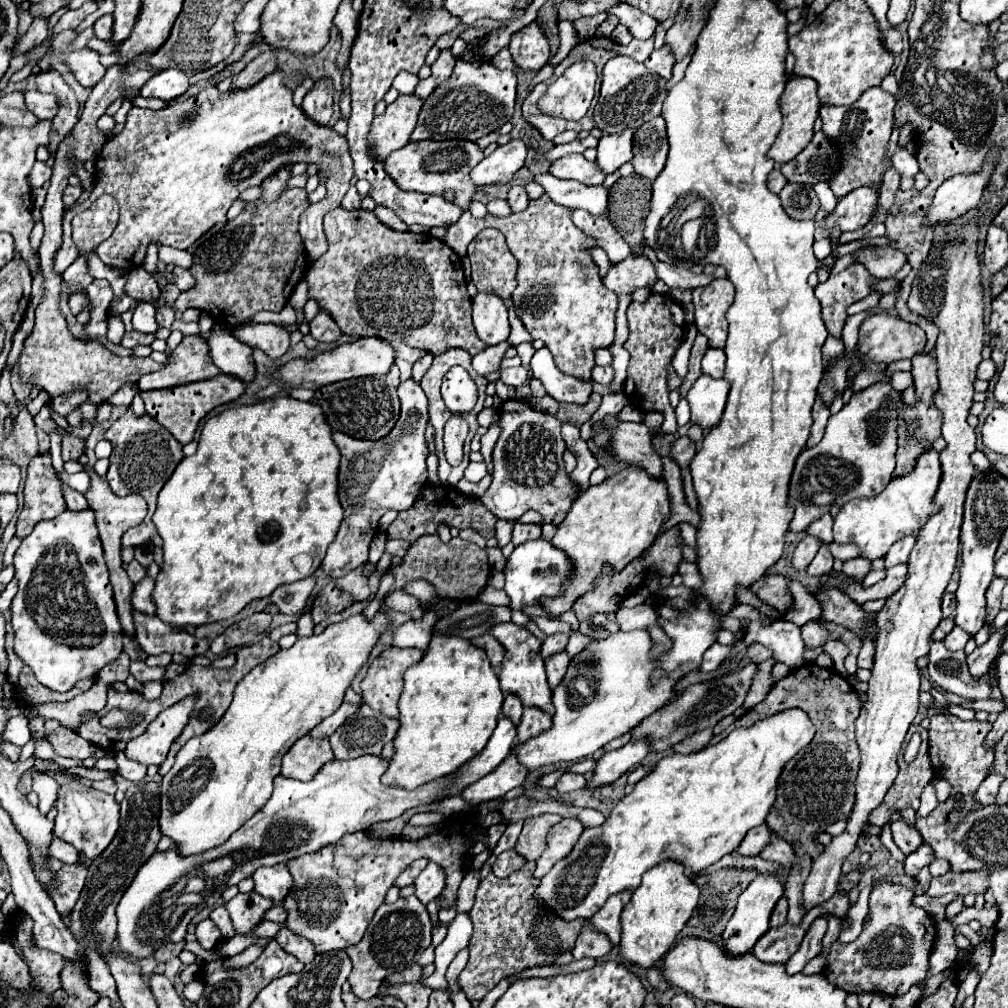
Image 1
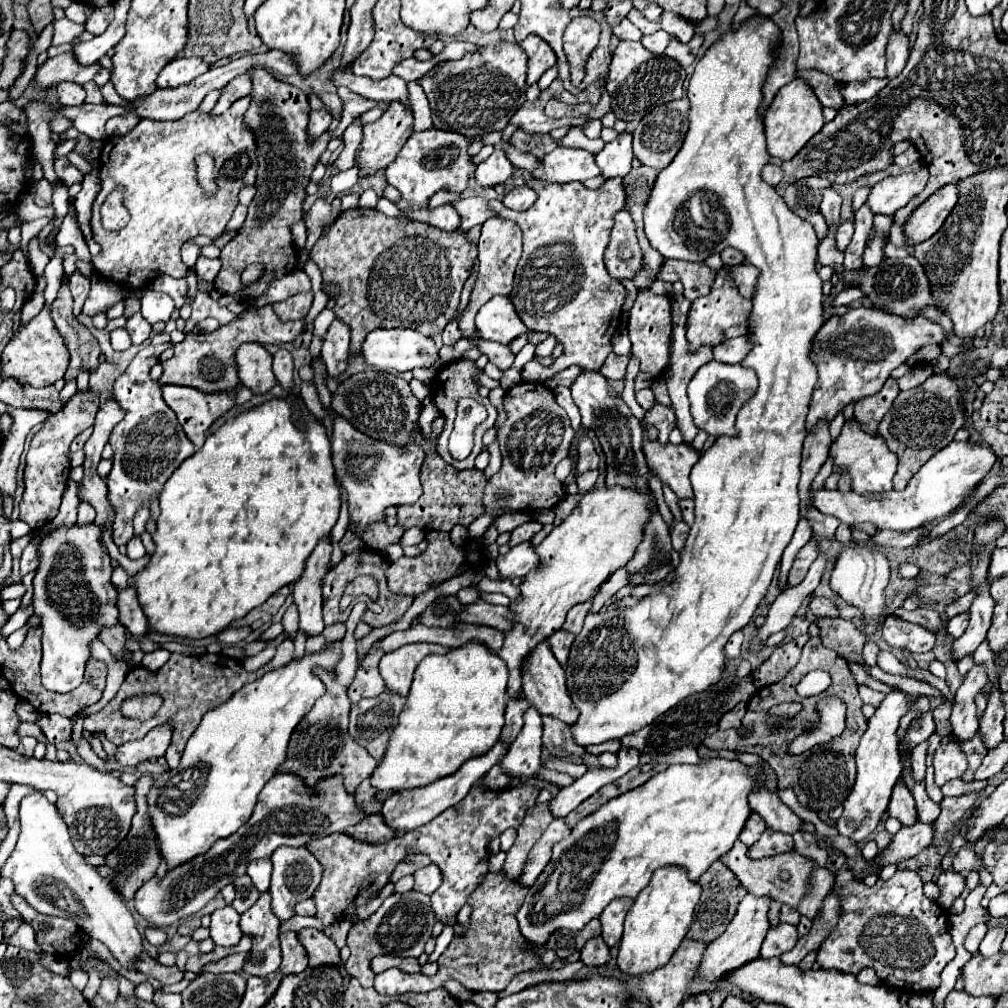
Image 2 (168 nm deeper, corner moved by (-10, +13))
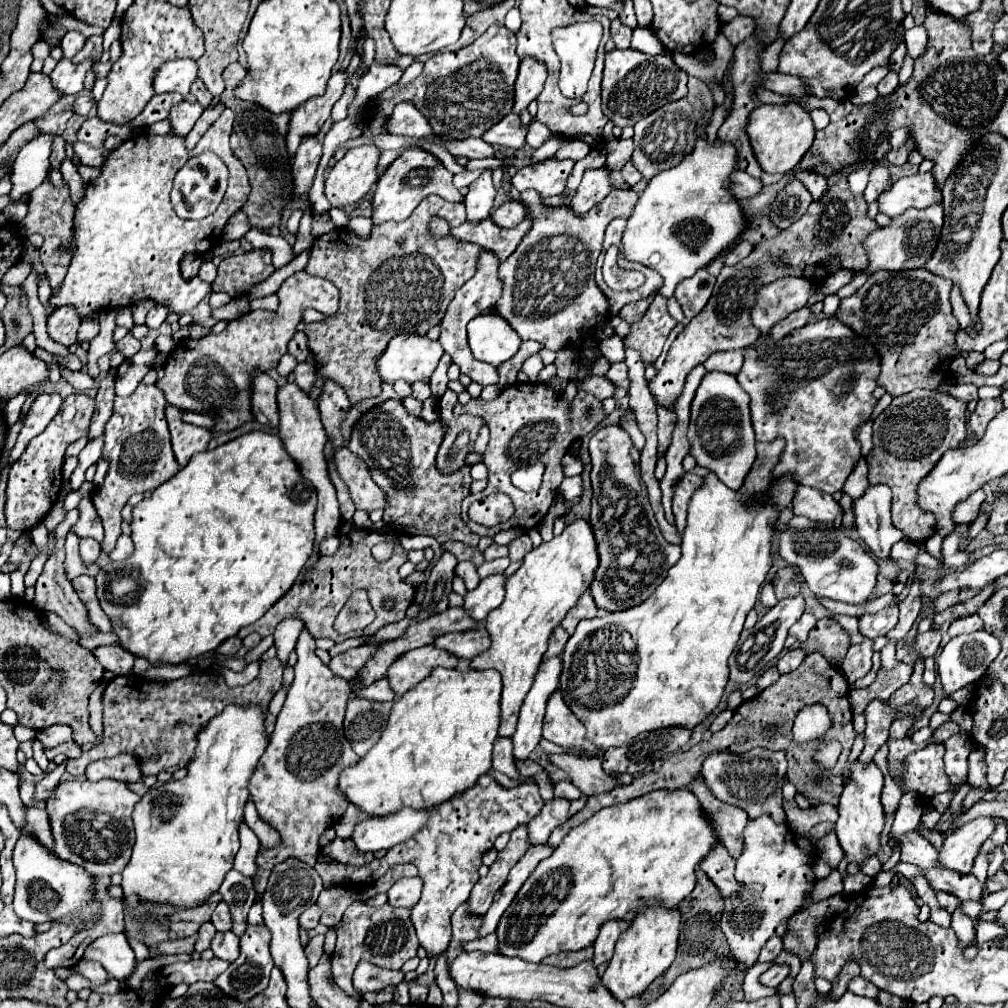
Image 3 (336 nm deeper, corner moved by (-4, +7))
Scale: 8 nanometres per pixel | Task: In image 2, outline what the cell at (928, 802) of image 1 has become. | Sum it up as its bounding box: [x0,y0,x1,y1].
[932,735,968,787]

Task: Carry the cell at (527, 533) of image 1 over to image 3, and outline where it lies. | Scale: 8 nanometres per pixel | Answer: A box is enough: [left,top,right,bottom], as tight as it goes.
[508,535,532,561]

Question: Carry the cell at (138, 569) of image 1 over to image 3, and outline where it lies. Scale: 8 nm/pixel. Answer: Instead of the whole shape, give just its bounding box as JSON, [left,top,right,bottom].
[110,535,134,561]

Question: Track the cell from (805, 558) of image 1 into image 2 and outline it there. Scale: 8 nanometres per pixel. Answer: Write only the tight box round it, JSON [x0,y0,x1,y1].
[788,541,818,587]

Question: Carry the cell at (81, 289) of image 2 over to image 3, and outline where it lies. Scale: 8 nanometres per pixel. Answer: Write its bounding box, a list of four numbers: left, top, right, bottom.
[48,305,80,347]

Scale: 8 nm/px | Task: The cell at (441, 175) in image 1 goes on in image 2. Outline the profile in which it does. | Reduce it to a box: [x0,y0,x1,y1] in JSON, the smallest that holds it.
[386,129,476,231]

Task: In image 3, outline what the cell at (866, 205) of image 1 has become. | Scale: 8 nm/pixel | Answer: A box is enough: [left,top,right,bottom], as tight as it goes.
[878,173,942,217]

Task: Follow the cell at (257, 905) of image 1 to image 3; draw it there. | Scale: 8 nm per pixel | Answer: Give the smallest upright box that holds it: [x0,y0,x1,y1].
[214,925,272,1001]

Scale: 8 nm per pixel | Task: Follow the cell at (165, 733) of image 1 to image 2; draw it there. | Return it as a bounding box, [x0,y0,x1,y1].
[114,725,170,769]

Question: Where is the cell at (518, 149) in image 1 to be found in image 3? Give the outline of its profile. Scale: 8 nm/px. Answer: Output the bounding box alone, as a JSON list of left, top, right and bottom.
[464,169,496,221]

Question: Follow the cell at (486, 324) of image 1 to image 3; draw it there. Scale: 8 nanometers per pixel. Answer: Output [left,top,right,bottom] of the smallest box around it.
[468,313,522,365]

